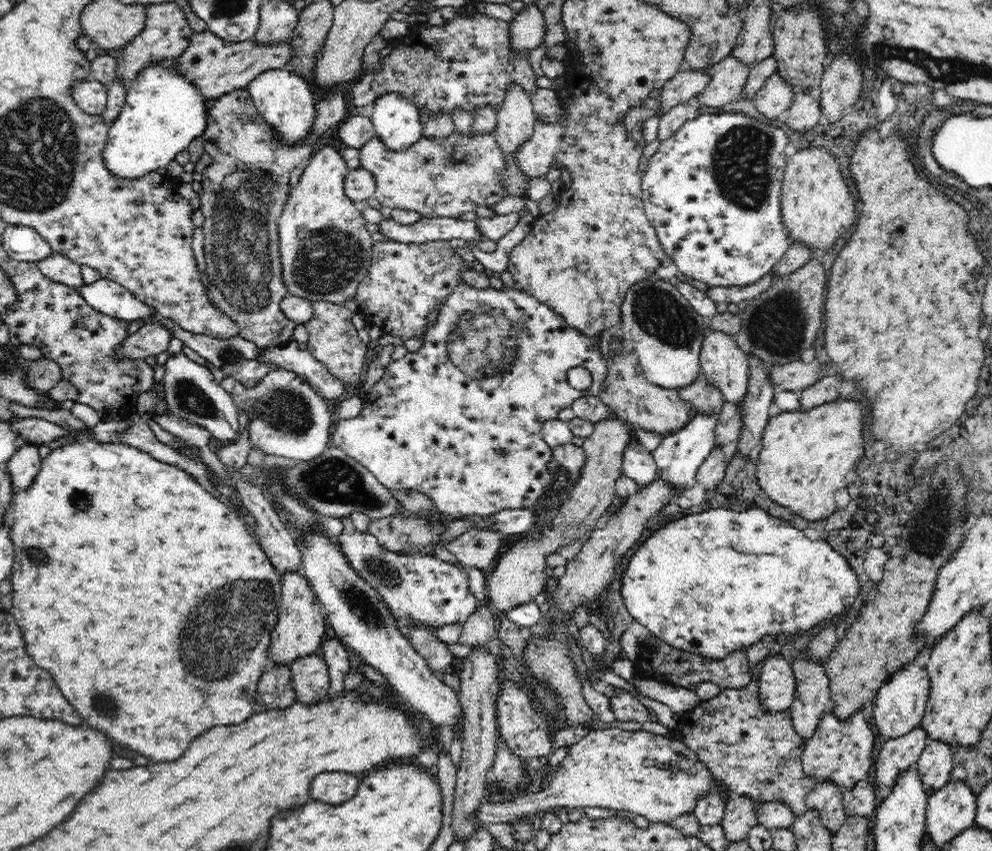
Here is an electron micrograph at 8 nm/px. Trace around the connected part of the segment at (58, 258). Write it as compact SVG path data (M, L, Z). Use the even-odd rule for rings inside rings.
M53 251L44 260L38 261L36 266L44 273L44 276L51 278L52 281L61 282L74 288L85 283L80 274L80 265L56 251Z

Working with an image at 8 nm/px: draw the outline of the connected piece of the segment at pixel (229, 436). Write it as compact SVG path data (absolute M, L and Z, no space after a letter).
M184 353L172 355L164 366L166 373L163 380L163 400L166 410L203 427L212 438L218 441L237 444L238 432L240 432L238 409L230 393L226 392L221 383L216 382L212 372L207 367L192 362Z

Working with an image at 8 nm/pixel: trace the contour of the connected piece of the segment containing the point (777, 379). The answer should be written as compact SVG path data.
M817 358L812 362L802 362L799 359L784 365L770 366L769 376L777 390L799 393L830 374L826 370L829 368L825 368L825 364L819 362Z

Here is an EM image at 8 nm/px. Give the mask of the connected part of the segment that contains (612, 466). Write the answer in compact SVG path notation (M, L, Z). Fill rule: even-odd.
M610 410L610 418L594 423L594 433L584 440L586 462L581 474L568 498L552 516L552 522L545 531L531 532L525 538L514 541L512 547L499 558L496 568L491 573L486 598L497 615L503 616L507 610L519 604L534 601L535 596L544 592L547 584L544 573L544 568L547 567L546 556L558 552L558 548L562 546L578 542L588 530L594 530L598 518L602 518L604 512L611 510L618 502L615 482L623 474L624 451L635 441L632 430L624 421L624 418Z

